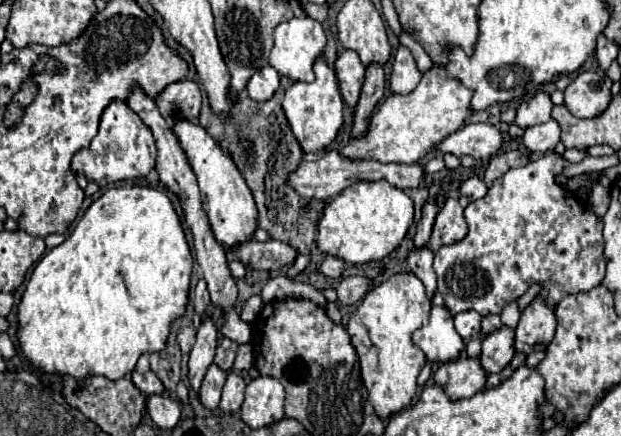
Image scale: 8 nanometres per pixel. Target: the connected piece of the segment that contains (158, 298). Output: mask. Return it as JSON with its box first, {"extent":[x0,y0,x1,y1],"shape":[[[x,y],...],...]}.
{"extent":[18,185,192,379],"shape":[[[124,185],[124,187],[112,187],[108,189],[102,197],[98,197],[88,211],[82,215],[82,219],[76,223],[74,231],[66,237],[66,241],[54,249],[50,249],[34,267],[32,277],[26,285],[26,291],[20,299],[18,305],[18,339],[20,339],[20,347],[24,351],[24,355],[36,363],[38,367],[42,367],[48,373],[58,373],[58,375],[72,375],[76,379],[84,379],[84,377],[92,377],[92,375],[104,375],[106,379],[120,379],[128,373],[134,371],[134,365],[138,361],[140,355],[144,353],[156,353],[162,351],[168,343],[170,337],[170,325],[184,317],[186,313],[186,305],[188,305],[188,293],[190,293],[190,279],[192,279],[192,255],[190,255],[190,247],[180,223],[180,217],[172,205],[172,201],[168,199],[168,195],[156,187],[150,185]]]}

